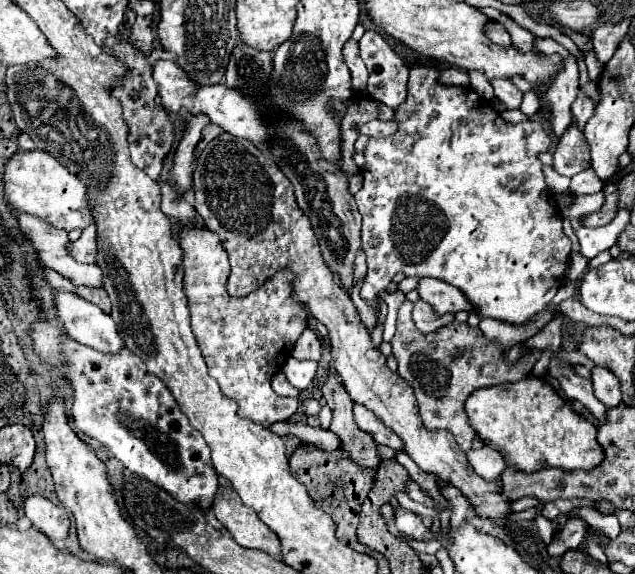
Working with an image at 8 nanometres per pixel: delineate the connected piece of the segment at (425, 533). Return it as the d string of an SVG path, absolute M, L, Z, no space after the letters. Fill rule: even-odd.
M399 509L395 513L395 525L397 525L399 531L403 531L405 535L411 535L415 539L433 537L433 533L429 533L429 529L423 525L423 521L415 513L411 513L407 509Z

